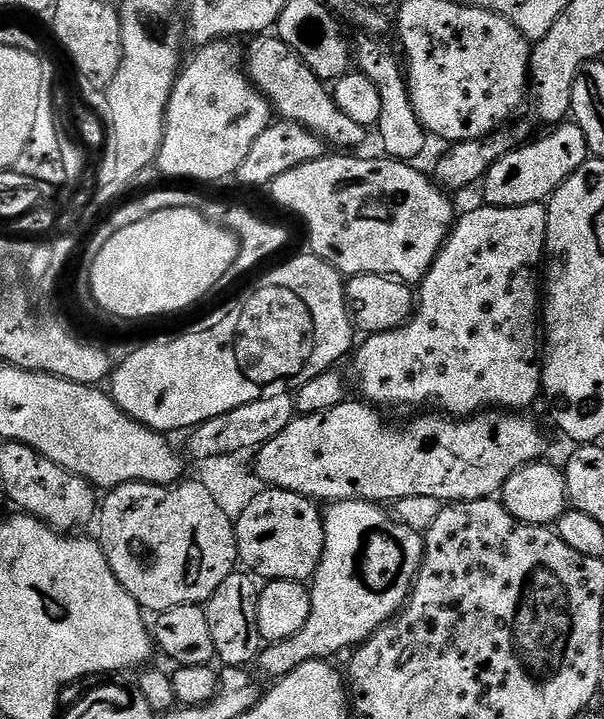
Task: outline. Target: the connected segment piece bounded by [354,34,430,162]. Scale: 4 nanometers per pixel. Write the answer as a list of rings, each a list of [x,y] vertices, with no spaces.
[[[367,34],[361,35],[361,40],[354,44],[354,64],[359,72],[378,90],[378,98],[382,98],[382,114],[378,114],[375,131],[380,131],[380,144],[384,147],[383,155],[394,160],[416,162],[424,152],[424,147],[430,141],[429,133],[424,131],[422,122],[410,102],[408,82],[401,61],[392,57],[392,52],[380,38]]]

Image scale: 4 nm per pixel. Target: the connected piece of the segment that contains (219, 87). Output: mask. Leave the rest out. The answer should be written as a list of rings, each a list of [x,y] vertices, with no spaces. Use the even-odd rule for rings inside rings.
[[[231,39],[216,40],[195,49],[192,61],[185,63],[172,87],[168,113],[164,119],[164,137],[158,157],[158,168],[168,176],[184,180],[224,180],[235,177],[236,172],[246,162],[254,138],[262,134],[274,120],[274,109],[268,99],[256,88],[242,67],[246,56],[239,43]]]

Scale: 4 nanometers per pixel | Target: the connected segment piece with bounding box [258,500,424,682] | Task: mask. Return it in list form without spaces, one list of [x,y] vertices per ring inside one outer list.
[[[338,500],[323,509],[324,553],[310,581],[310,618],[306,618],[306,626],[297,636],[269,643],[261,651],[258,657],[259,675],[264,675],[268,682],[289,676],[298,670],[298,666],[311,660],[327,661],[332,658],[328,656],[355,649],[393,619],[412,595],[412,584],[424,561],[424,537],[410,526],[401,524],[391,511],[383,512],[380,508],[383,507],[371,500]]]

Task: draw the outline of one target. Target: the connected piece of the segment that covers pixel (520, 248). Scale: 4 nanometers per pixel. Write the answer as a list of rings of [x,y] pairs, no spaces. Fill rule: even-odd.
[[[527,204],[526,206],[514,206],[513,208],[493,208],[491,206],[479,206],[480,208],[472,208],[464,217],[457,219],[452,225],[451,232],[448,233],[448,239],[444,241],[444,244],[440,248],[440,252],[434,258],[434,262],[430,266],[430,270],[424,276],[423,280],[419,281],[418,284],[418,295],[414,300],[414,311],[408,322],[402,325],[400,328],[395,328],[389,332],[377,332],[369,335],[368,340],[364,345],[357,347],[354,352],[356,356],[356,376],[360,379],[360,392],[359,395],[363,397],[367,403],[373,406],[381,406],[385,404],[388,408],[416,408],[412,410],[420,410],[423,404],[437,404],[441,413],[447,414],[452,418],[467,418],[474,416],[478,412],[485,410],[528,410],[528,407],[536,400],[536,395],[539,397],[542,392],[542,340],[538,335],[538,321],[542,316],[542,265],[546,260],[546,245],[548,243],[548,209],[544,204]]]

